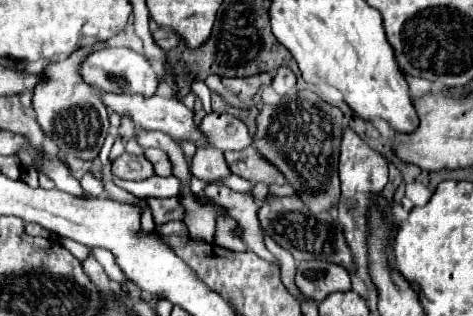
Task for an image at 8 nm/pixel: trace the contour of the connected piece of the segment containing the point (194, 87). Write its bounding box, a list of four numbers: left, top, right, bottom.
[191,79,211,113]

